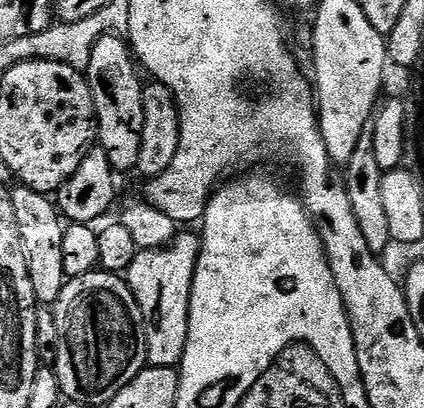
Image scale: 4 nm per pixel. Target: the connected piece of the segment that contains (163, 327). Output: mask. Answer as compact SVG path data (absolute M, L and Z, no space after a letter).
M180 230L164 248L155 248L149 252L137 251L134 262L130 262L126 279L128 288L138 302L138 310L144 323L144 341L148 364L153 368L176 368L186 350L188 337L188 319L190 318L190 290L194 282L194 270L200 253L200 237L195 231Z

